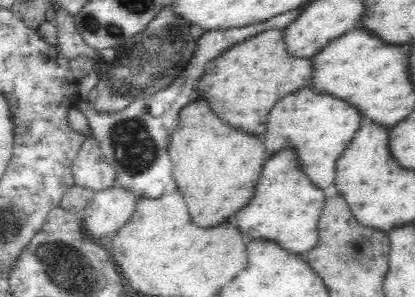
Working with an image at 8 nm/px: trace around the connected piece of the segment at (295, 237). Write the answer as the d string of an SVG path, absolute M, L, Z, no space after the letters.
M283 151L273 159L265 160L257 183L255 197L245 211L229 223L247 239L274 243L295 258L307 255L318 242L318 224L327 199L301 174L297 158L291 151Z

